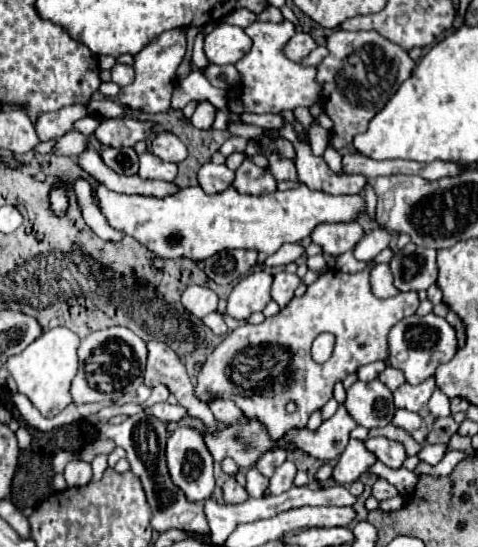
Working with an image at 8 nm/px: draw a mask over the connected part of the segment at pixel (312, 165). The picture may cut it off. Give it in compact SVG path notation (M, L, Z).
M283 123L279 129L267 129L265 135L269 139L287 139L295 147L295 167L299 173L299 181L305 183L309 189L325 191L333 195L347 195L347 193L361 193L367 177L363 175L347 175L347 173L333 173L323 157L313 155L309 137L299 139L293 123Z

